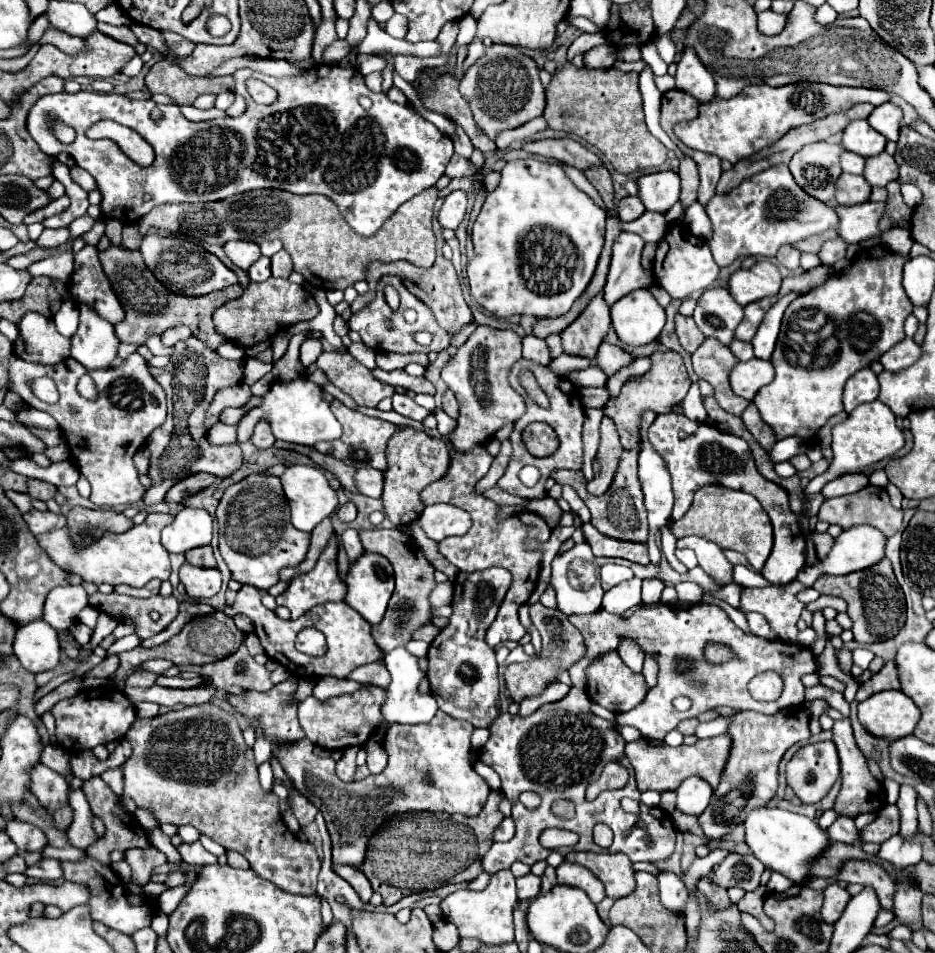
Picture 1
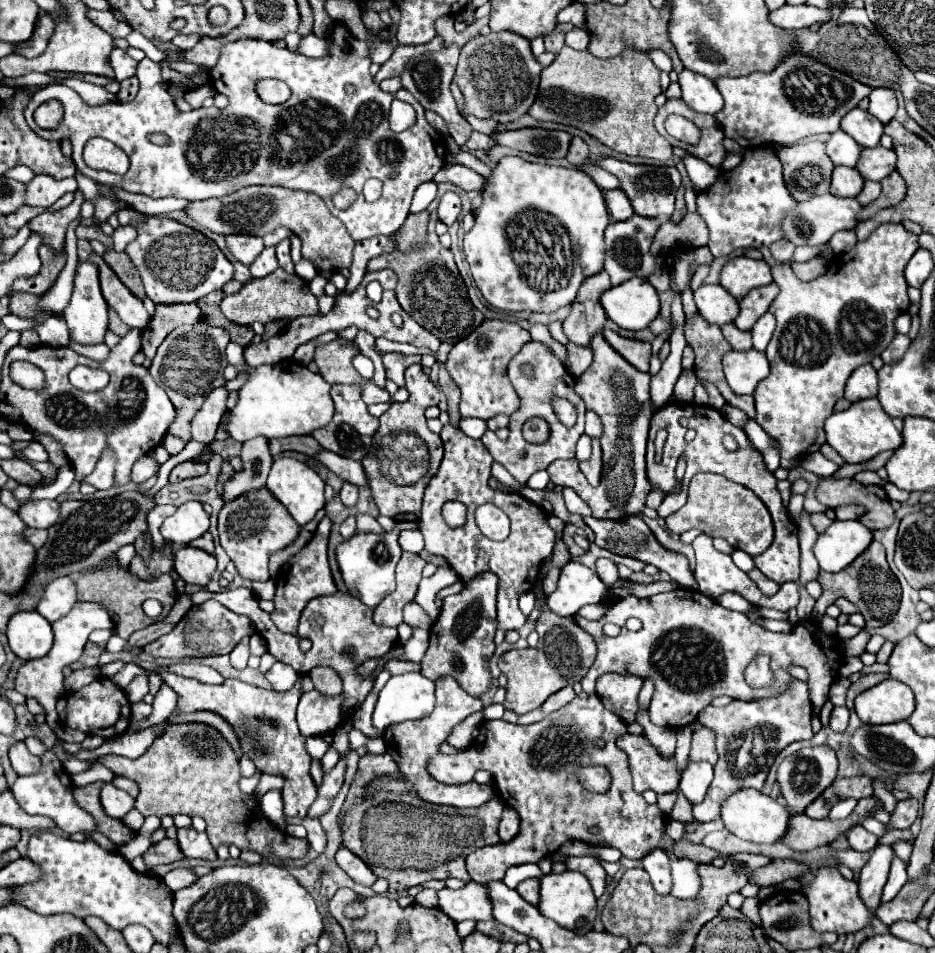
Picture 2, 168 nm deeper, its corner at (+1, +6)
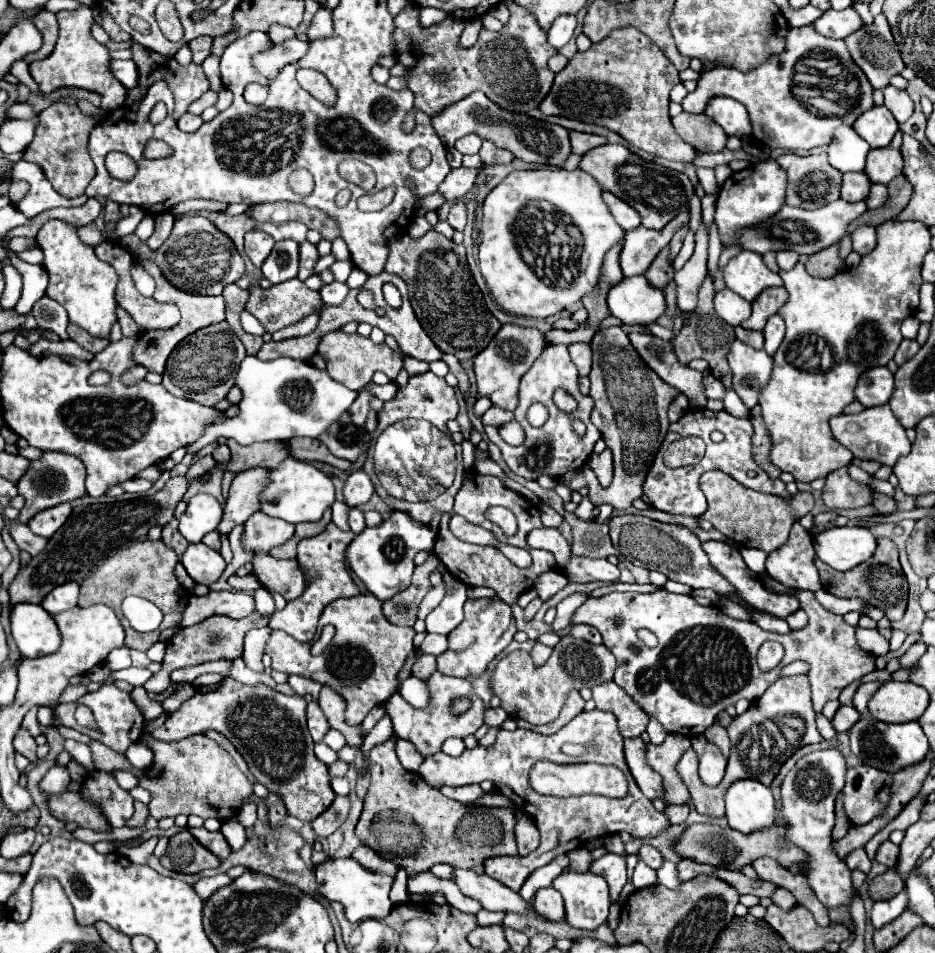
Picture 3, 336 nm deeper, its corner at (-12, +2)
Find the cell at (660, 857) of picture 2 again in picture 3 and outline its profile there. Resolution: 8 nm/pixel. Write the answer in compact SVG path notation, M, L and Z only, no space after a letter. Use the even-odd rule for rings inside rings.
M641 846L641 850L639 850L639 856L641 856L641 860L647 864L647 866L651 866L653 870L655 868L661 868L661 864L665 862L663 860L663 856L661 856L661 852L659 850L655 850L653 846Z

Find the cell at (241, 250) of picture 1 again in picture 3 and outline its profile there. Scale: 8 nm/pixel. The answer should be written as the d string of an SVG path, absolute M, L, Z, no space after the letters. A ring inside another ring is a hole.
M251 230L245 234L245 254L257 268L261 268L261 264L267 260L273 246L275 246L275 240L261 230Z

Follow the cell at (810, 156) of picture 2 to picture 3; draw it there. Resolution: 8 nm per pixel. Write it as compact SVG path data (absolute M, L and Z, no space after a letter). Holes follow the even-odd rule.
M783 154L777 158L779 166L787 172L789 184L787 184L787 204L805 208L805 210L815 210L821 208L833 200L839 198L841 190L841 172L833 168L827 160L827 154L811 154L811 156L797 156L797 154Z

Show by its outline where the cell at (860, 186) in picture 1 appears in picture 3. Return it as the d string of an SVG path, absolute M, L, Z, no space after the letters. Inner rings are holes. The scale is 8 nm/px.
M847 172L843 174L841 198L845 202L863 202L871 192L871 180L865 172Z

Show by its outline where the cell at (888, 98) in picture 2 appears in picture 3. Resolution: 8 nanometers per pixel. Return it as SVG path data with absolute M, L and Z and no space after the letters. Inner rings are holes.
M889 86L883 90L885 94L885 106L891 110L895 120L901 124L913 114L913 100L905 90L899 90L895 86Z

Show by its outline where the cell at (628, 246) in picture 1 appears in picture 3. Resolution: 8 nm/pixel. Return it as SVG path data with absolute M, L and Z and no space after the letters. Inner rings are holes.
M681 212L665 228L661 228L661 232L653 232L645 226L629 230L623 238L623 248L619 256L623 276L625 278L643 276L649 270L657 252L661 252L661 248L669 244L673 234L687 222L689 222L689 212Z

